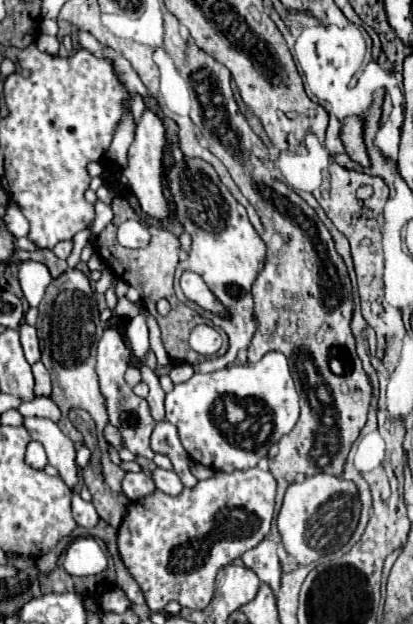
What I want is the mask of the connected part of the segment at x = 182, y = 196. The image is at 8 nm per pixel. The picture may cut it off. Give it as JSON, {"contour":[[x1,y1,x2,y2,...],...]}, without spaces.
{"contour":[[187,157,177,159,167,173,167,181,175,203,175,217,191,237,191,251,187,259,179,263,175,279,179,279,181,271,187,269,199,273,219,303,227,307,227,317,211,311,199,311,199,315,203,315,211,325,223,327,229,335,229,351,225,353,225,359,231,363,239,349,247,349,255,333,257,323,253,319,251,285,263,267,265,243,249,223,245,207,235,203,235,197,227,187,223,187,223,183,219,183,219,175,207,161]]}

